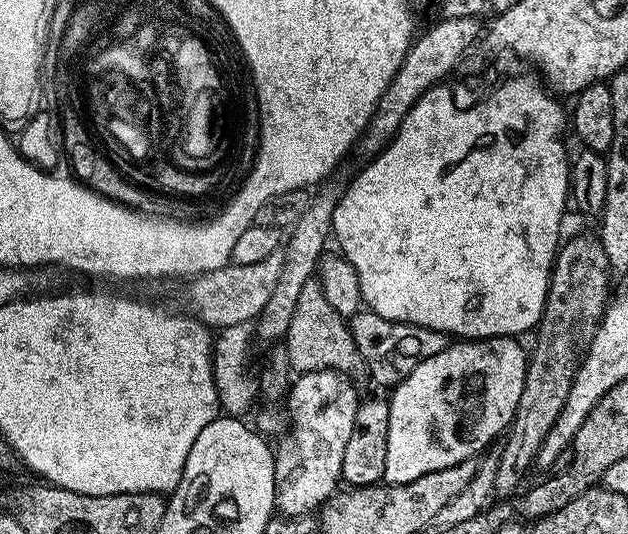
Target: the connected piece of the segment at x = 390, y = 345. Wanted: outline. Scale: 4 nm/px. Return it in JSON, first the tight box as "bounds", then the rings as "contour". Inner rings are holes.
{"bounds":[349,309,449,389],"contour":[[[361,309],[358,314],[350,316],[349,326],[358,356],[367,361],[372,381],[387,387],[383,389],[395,388],[409,377],[409,373],[413,373],[413,369],[417,369],[417,365],[421,365],[421,361],[441,353],[449,346],[448,336],[442,331],[386,319],[370,309]]]}

